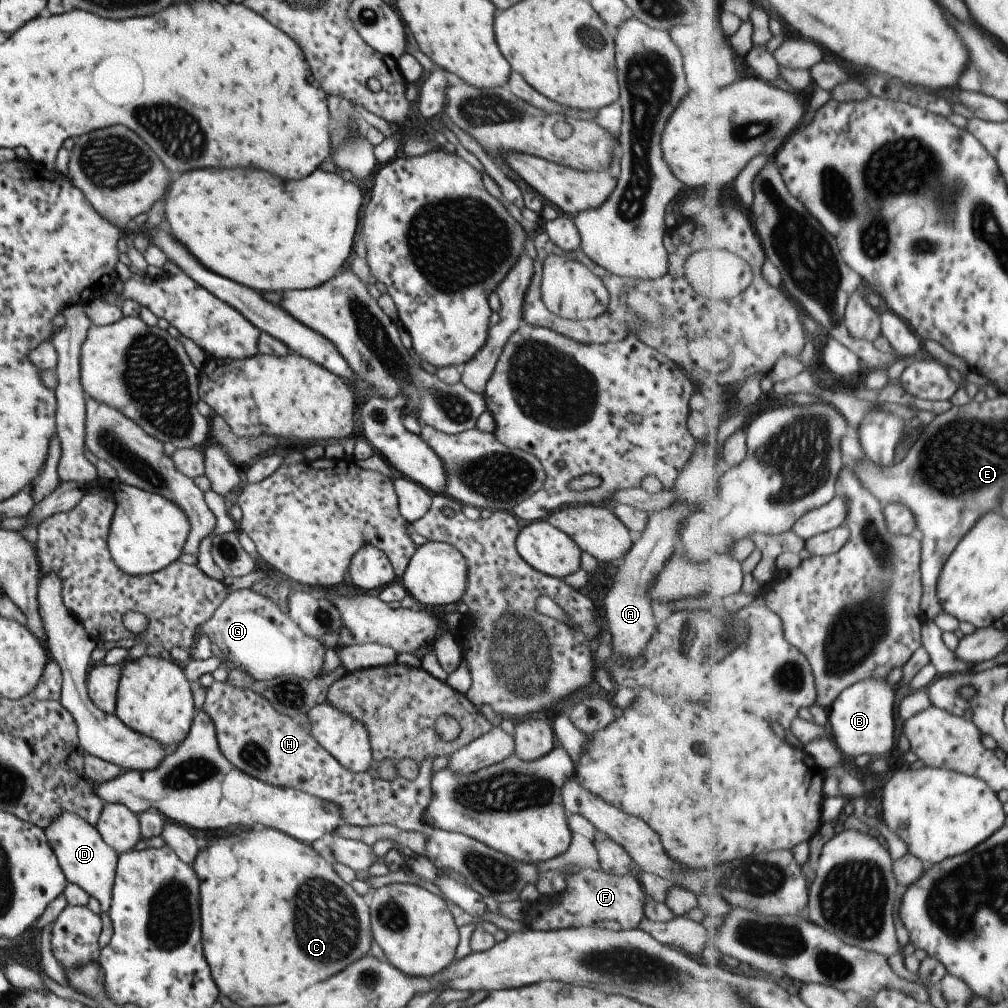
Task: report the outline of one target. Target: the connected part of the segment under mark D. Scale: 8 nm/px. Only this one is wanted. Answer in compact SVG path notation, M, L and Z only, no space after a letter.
M72 812L56 816L44 832L67 882L77 884L89 896L96 898L101 906L100 915L109 913L119 854L104 842L95 826Z

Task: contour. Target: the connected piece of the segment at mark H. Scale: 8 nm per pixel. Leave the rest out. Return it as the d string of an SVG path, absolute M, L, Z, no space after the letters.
M215 681L206 689L203 708L214 722L218 746L222 754L242 772L272 784L272 786L292 787L308 792L312 796L318 796L326 802L336 804L340 810L340 816L344 816L346 825L366 828L375 827L378 824L392 824L401 831L412 830L412 832L430 835L435 831L435 828L429 824L424 824L422 816L424 816L424 810L428 811L432 794L434 794L430 788L430 778L436 758L424 758L424 762L420 762L419 774L414 780L406 780L401 775L394 780L383 780L372 777L367 771L352 772L344 768L325 748L316 742L316 739L299 722L280 714L264 696L260 696L258 692L248 688L236 688L227 681Z

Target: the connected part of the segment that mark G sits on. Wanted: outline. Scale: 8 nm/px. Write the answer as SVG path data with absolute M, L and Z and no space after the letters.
M250 589L229 592L224 602L214 611L212 618L200 626L198 637L201 634L208 636L210 642L220 648L225 658L235 664L235 668L246 670L254 680L270 680L286 675L314 680L323 676L320 670L324 668L324 656L329 653L321 640L302 632L296 622L283 614L272 598L266 598Z

